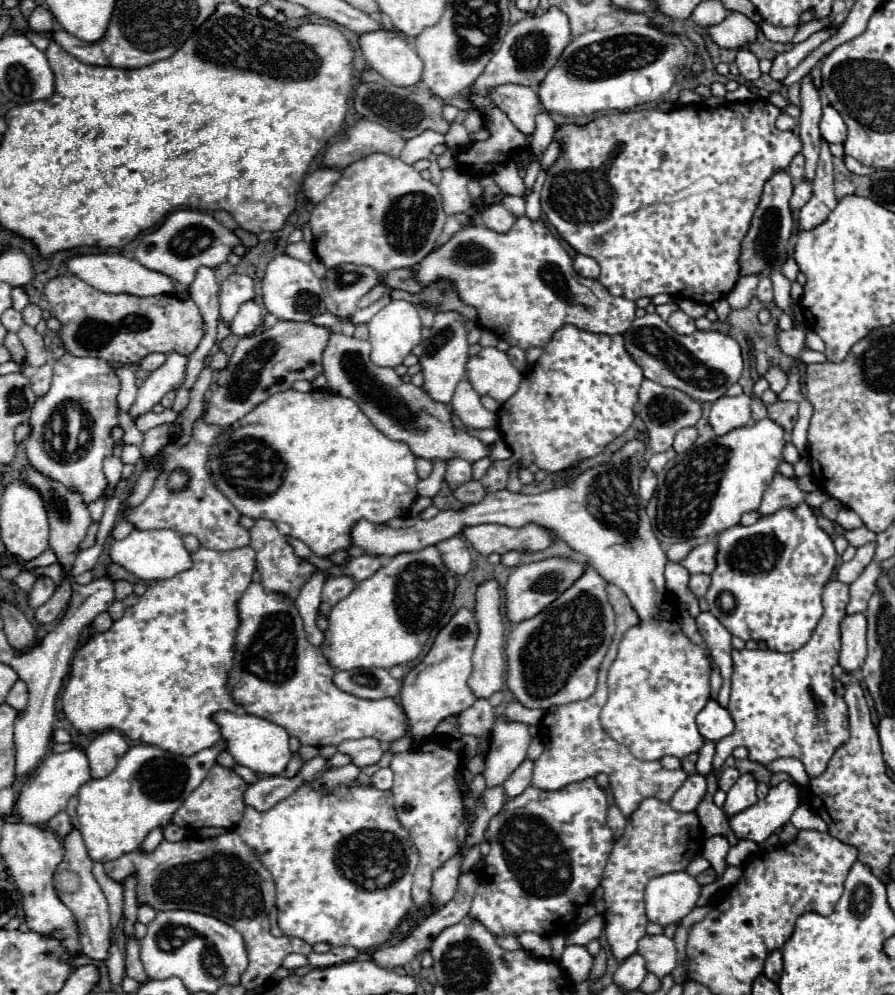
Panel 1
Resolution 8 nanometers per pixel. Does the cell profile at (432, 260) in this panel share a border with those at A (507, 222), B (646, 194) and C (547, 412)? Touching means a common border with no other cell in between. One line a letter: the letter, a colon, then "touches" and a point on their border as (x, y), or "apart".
A: touches (495, 230)
B: touches (613, 294)
C: touches (581, 329)

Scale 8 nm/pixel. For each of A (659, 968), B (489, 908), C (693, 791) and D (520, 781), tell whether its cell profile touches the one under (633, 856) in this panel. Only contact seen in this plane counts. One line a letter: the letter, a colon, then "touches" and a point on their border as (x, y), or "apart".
A: touches (639, 940)
B: touches (606, 862)
C: touches (678, 810)
D: apart

